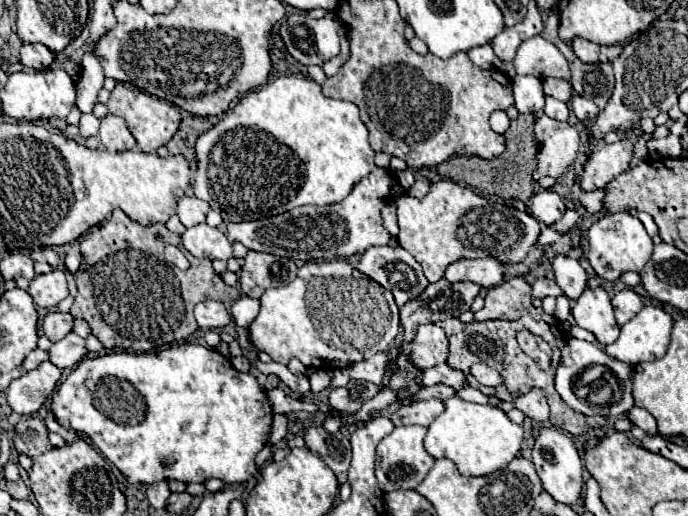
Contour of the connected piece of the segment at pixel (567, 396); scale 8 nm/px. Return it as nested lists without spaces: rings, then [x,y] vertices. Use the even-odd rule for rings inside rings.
[[[567,338],[565,348],[563,348],[563,358],[557,368],[555,376],[555,388],[559,396],[577,412],[593,416],[619,416],[627,414],[633,408],[633,396],[631,396],[631,366],[625,362],[619,362],[617,358],[609,356],[603,348],[591,342]],[[591,366],[603,366],[605,374],[595,378],[595,382],[585,382],[583,376]]]

